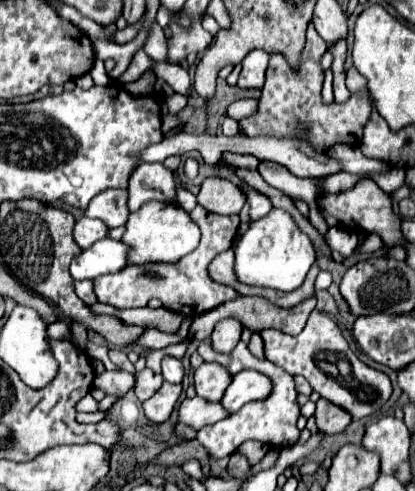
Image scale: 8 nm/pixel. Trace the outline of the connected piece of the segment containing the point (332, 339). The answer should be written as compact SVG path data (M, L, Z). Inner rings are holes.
M314 309L306 321L306 327L300 335L288 335L278 329L260 331L264 341L264 357L278 367L286 369L290 375L302 375L308 379L314 391L318 391L330 403L342 407L352 415L352 421L372 415L378 411L392 395L390 379L364 365L356 353L350 351L340 327L326 313Z

